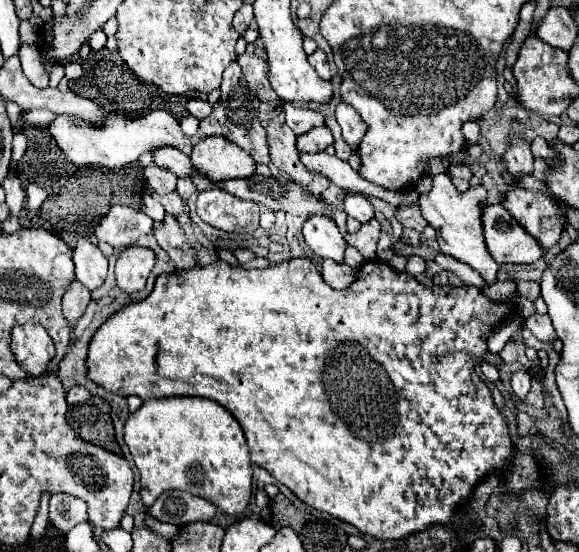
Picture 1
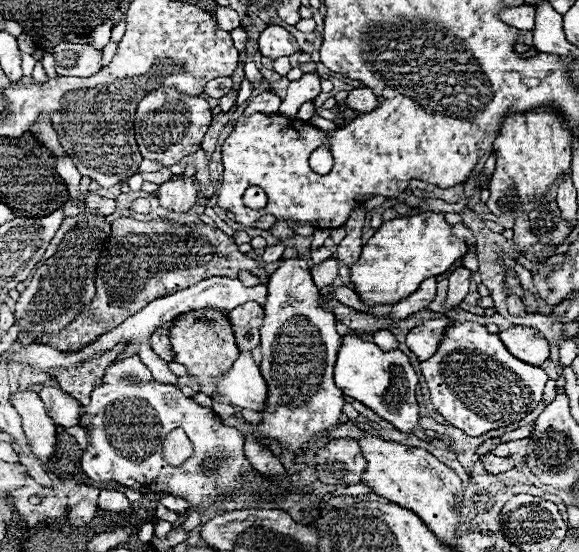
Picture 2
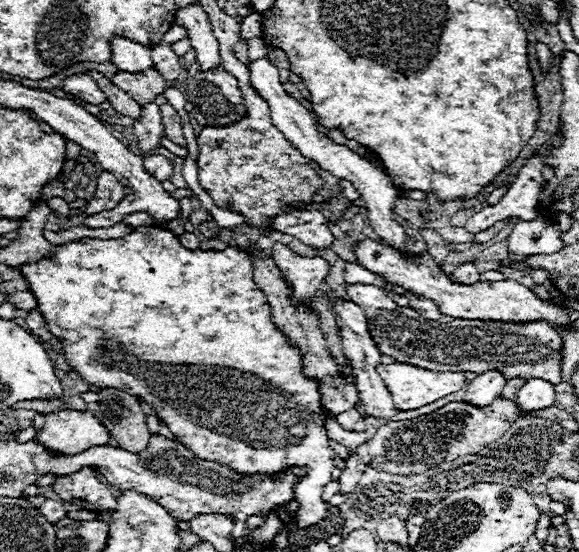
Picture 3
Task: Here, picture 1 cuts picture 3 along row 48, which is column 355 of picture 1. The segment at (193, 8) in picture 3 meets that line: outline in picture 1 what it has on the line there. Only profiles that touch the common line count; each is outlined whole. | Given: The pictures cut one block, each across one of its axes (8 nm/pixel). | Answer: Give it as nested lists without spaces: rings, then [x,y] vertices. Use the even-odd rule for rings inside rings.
[[[348,194],[344,198],[344,210],[348,212],[348,216],[356,218],[362,224],[366,224],[374,218],[374,208],[372,208],[370,200],[362,194]]]

